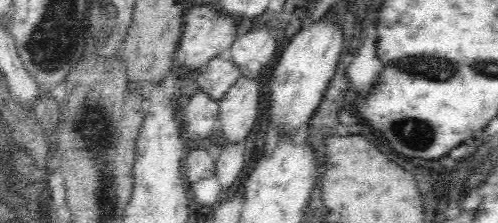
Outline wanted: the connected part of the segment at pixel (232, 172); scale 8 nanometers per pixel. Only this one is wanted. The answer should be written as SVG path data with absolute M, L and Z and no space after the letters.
M227 142L220 149L220 154L214 162L214 177L221 186L221 192L225 192L225 194L235 186L235 182L243 170L242 152L243 143L229 144Z

